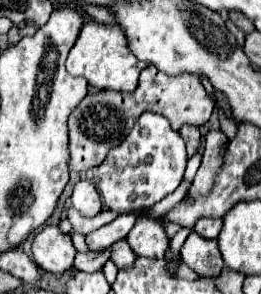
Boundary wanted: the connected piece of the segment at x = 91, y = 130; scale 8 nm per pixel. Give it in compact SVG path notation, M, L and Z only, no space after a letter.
M148 66L140 74L140 84L134 92L98 90L88 92L86 98L74 108L68 118L70 130L70 172L80 174L94 166L100 166L108 150L118 146L122 138L134 128L134 122L144 112L154 112L168 118L172 130L180 130L184 124L204 126L202 116L210 116L214 110L214 100L202 88L202 82L192 74L168 76L156 66Z

